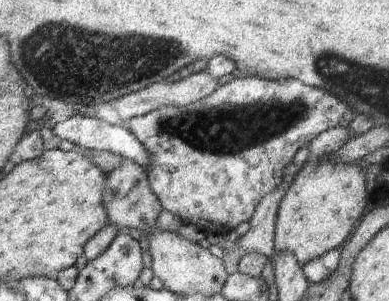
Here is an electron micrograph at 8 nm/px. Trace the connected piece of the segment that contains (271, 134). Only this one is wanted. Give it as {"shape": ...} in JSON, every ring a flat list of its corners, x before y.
{"shape":[[259,77,235,78,230,82,219,86,209,97,190,103,183,107,163,106,155,111,146,113,133,120,127,122,128,130,133,134,133,137,147,149,147,153,151,155,151,167,145,169,149,180,149,187,153,191,153,195,157,197,157,201,161,204,162,209,173,213,180,217,183,223,193,223,199,226,205,233,217,233,227,236,228,233,235,230,238,225,243,222,248,222,253,215,259,203,265,199,266,195,273,193,273,189,279,189,279,185,286,181,285,171,293,161,293,156,301,147,305,147,311,143,317,135,334,127,346,127,356,116,356,111,353,111,347,103,343,103,339,97,335,97,333,93,325,91,320,87,308,86,301,83,297,79,261,79]]}

